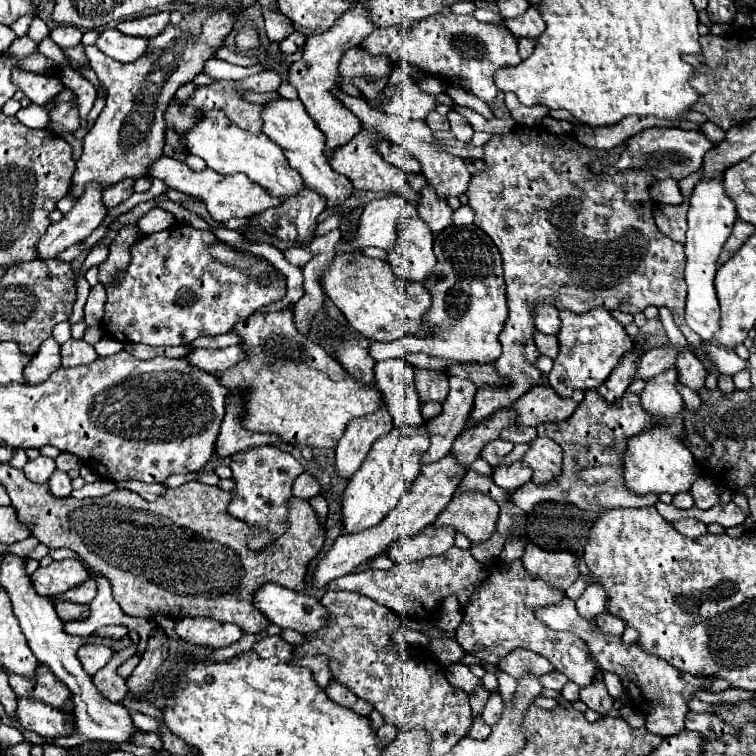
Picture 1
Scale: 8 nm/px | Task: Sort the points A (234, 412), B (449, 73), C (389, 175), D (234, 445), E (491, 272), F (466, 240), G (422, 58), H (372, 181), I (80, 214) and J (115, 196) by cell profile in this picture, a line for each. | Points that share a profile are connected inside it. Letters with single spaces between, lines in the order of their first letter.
A D
B G
C H
E F
I
J

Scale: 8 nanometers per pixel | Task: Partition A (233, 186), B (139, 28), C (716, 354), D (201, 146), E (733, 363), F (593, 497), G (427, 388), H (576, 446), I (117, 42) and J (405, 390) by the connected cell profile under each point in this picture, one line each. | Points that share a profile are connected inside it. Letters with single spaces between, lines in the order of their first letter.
A
B
C E
D
F H
G
I
J

